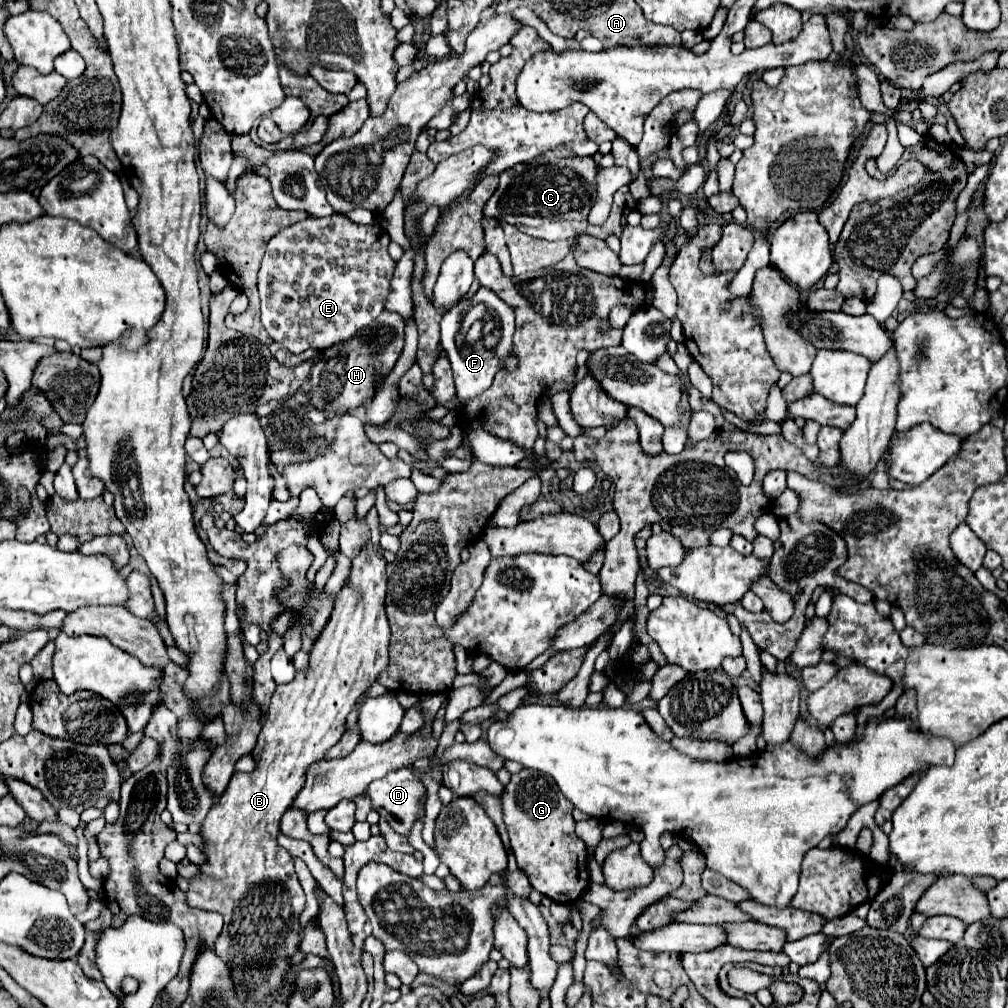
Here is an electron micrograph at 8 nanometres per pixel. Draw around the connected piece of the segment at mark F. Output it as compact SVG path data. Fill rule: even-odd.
M480 288L472 300L472 304L458 304L456 308L452 308L446 316L442 316L442 348L452 364L452 372L454 372L454 384L458 390L458 398L460 400L472 400L478 394L482 394L484 390L488 390L492 386L492 380L496 376L498 370L506 368L508 364L516 364L516 358L510 354L512 352L512 336L514 336L514 312L508 304L504 304L492 290L488 288ZM476 304L482 304L486 314L484 314L484 326L482 326L482 336L476 342L468 342L466 340L466 332L462 330L462 322L464 316L468 314L468 310Z

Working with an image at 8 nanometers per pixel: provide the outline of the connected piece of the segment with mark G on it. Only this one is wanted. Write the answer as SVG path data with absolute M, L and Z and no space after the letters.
M522 770L512 776L502 794L504 822L508 826L512 852L532 888L558 904L576 902L590 884L586 844L574 834L572 804L560 796L560 788L544 772Z

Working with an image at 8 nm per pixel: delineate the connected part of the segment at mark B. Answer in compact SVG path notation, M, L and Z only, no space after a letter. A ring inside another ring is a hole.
M368 544L360 556L352 560L350 586L344 586L334 604L334 612L322 630L320 638L310 652L310 670L298 672L288 684L276 686L270 700L266 722L260 732L258 744L252 752L256 770L250 774L234 772L228 788L220 796L220 802L208 812L200 826L204 862L198 864L200 872L190 878L186 900L190 908L220 912L224 916L224 928L216 940L216 954L232 968L232 980L246 998L254 1004L262 1004L282 992L286 976L290 972L290 956L300 950L300 914L306 906L304 890L294 872L294 858L284 850L276 838L280 834L280 818L292 806L292 800L304 788L306 770L324 760L328 748L332 748L346 732L346 716L354 708L356 700L376 682L376 676L388 666L388 644L390 628L384 612L386 596L386 562ZM252 890L260 890L260 904L248 900Z

